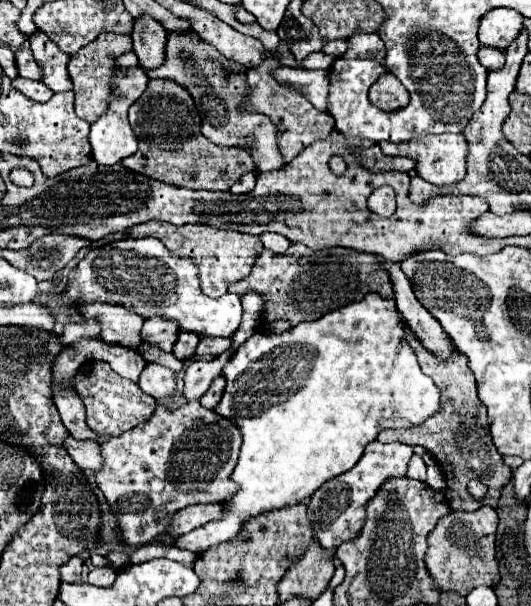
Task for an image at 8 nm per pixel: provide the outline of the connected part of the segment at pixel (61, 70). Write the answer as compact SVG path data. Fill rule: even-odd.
M35 31L29 37L31 43L31 51L35 55L35 61L41 63L43 67L43 83L53 89L53 93L63 93L63 91L71 91L71 79L67 73L67 63L69 63L69 55L63 53L43 31Z

